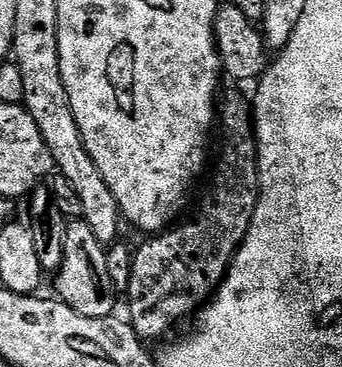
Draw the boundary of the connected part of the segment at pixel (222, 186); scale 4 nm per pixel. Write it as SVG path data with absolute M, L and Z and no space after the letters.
M224 91L217 108L217 120L223 124L227 137L223 140L223 149L219 152L219 161L215 164L215 177L211 180L211 192L203 196L199 209L192 220L176 223L174 226L152 235L140 248L134 249L133 274L127 287L126 299L131 299L129 323L139 339L144 342L159 340L167 336L182 320L190 321L215 295L227 271L231 269L231 260L242 246L245 234L253 222L255 207L259 201L259 147L255 141L255 117L253 104L239 92Z

